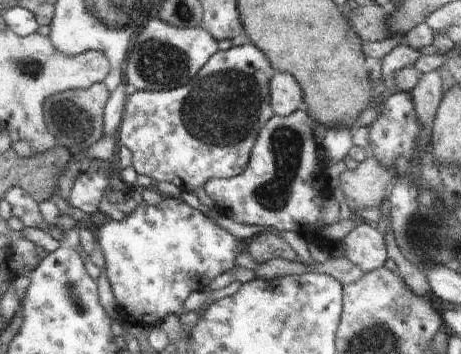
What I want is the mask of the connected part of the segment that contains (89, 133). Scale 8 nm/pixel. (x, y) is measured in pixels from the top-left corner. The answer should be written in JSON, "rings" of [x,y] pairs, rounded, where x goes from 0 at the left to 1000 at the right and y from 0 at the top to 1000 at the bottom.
{"rings":[[[210,234],[193,251],[139,257],[102,280],[95,299],[100,347],[126,410],[145,418],[154,435],[176,432],[208,410],[228,384],[226,311],[236,271],[239,260],[232,260],[226,237]]]}

